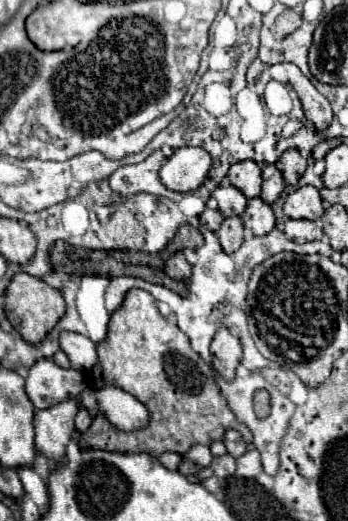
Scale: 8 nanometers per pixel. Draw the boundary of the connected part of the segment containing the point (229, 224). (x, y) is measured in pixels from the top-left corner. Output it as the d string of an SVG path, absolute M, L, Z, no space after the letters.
M238 216L224 218L222 228L216 232L216 236L218 236L220 246L224 248L224 252L226 254L232 254L244 242L244 226L242 226L242 220Z

